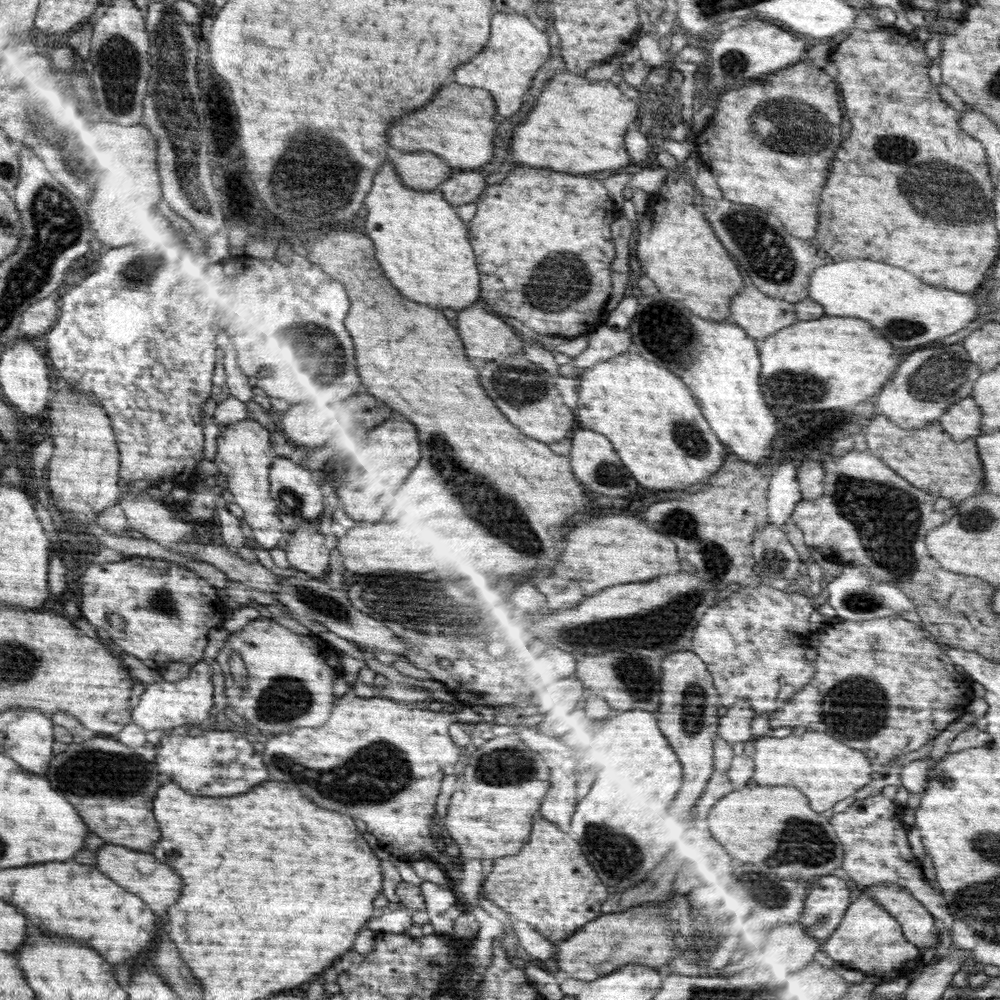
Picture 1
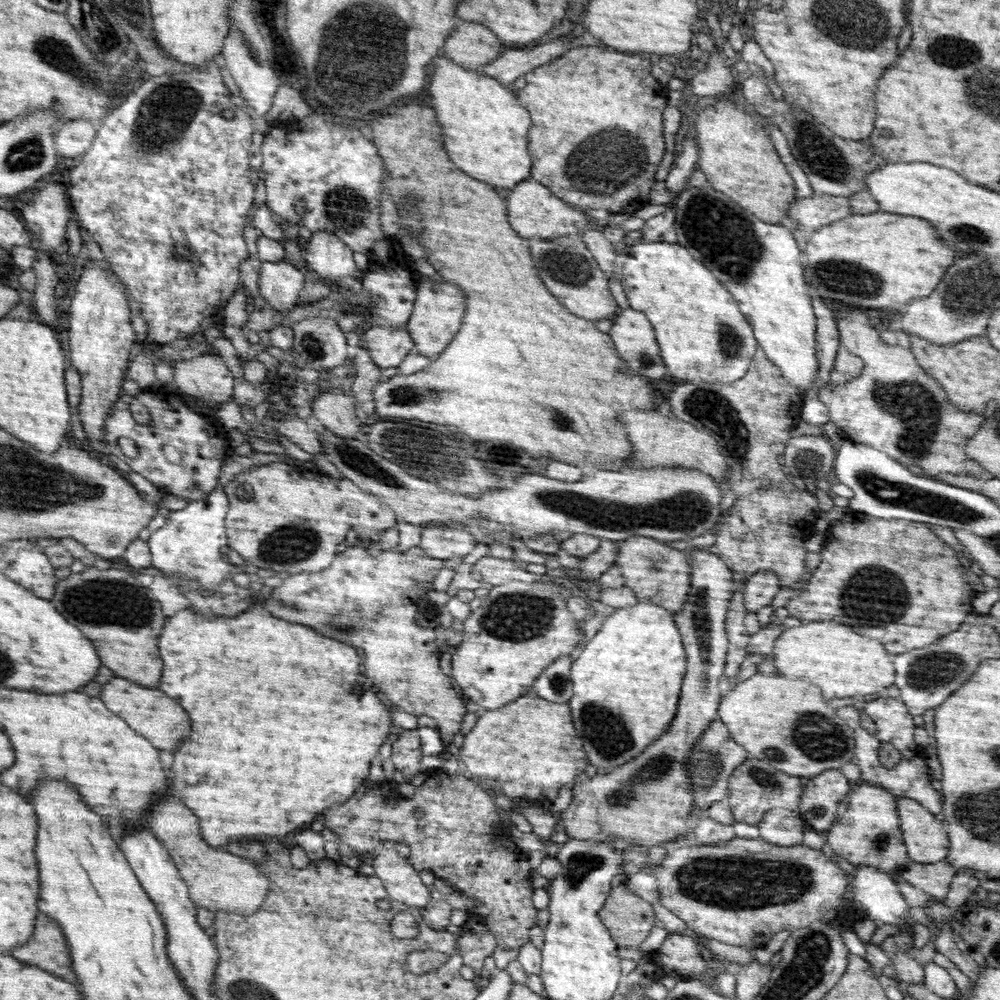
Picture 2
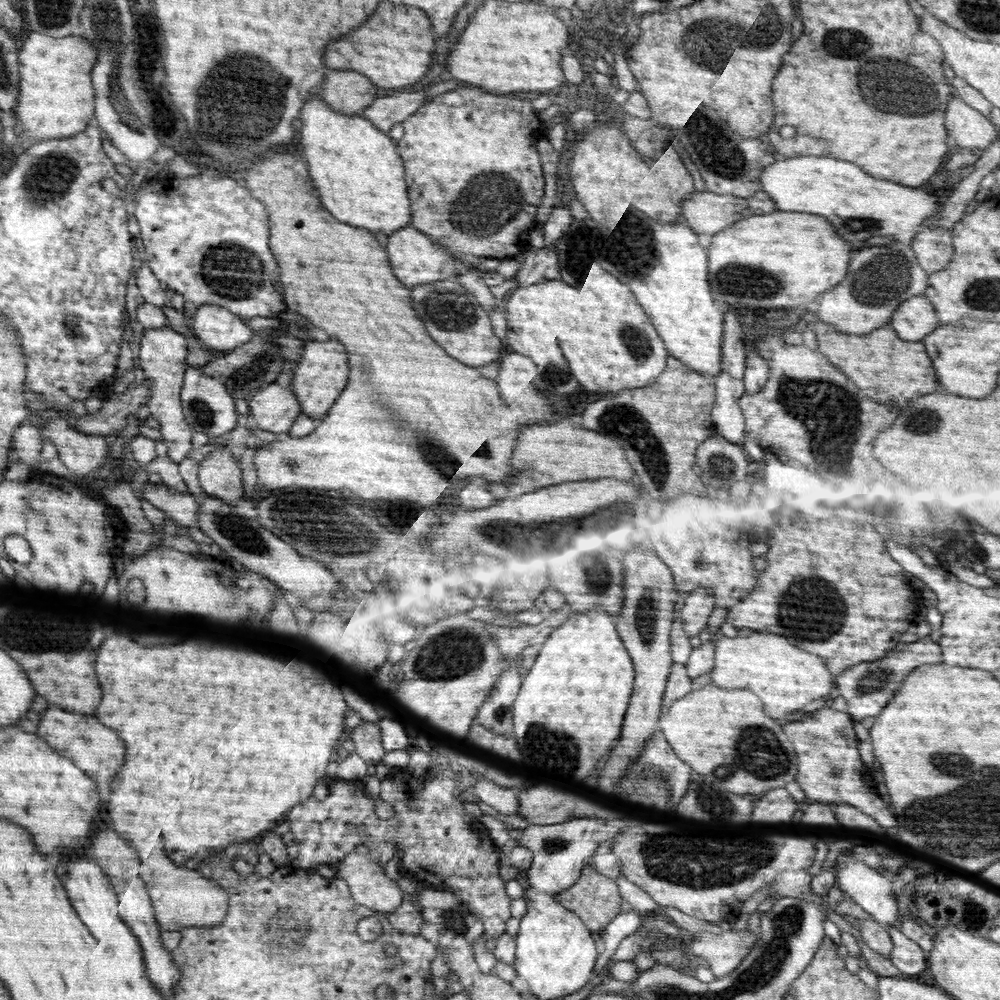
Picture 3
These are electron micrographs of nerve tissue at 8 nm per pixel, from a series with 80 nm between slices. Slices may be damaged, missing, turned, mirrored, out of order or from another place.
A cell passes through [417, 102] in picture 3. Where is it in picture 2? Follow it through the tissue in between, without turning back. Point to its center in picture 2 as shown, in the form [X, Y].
[514, 63]

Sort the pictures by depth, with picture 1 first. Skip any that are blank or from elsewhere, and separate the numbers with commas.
1, 3, 2

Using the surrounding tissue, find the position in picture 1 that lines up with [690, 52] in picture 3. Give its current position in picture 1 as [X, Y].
[761, 133]

